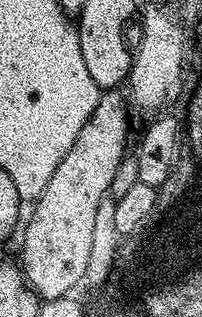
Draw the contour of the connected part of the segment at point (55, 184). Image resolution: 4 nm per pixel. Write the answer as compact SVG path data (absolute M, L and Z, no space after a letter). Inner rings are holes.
M112 91L101 92L100 103L91 121L86 123L78 139L74 139L74 147L70 147L62 163L58 163L54 175L50 175L50 183L46 183L46 187L40 192L35 202L36 210L33 211L32 218L24 229L24 250L20 253L20 261L24 264L22 277L27 288L37 298L44 301L69 296L73 292L71 289L76 284L81 284L87 275L98 203L101 201L102 194L109 192L111 180L114 179L114 173L118 170L120 161L126 156L124 148L128 145L127 139L124 138L124 129L120 126L124 121L124 109L120 106L116 95Z

